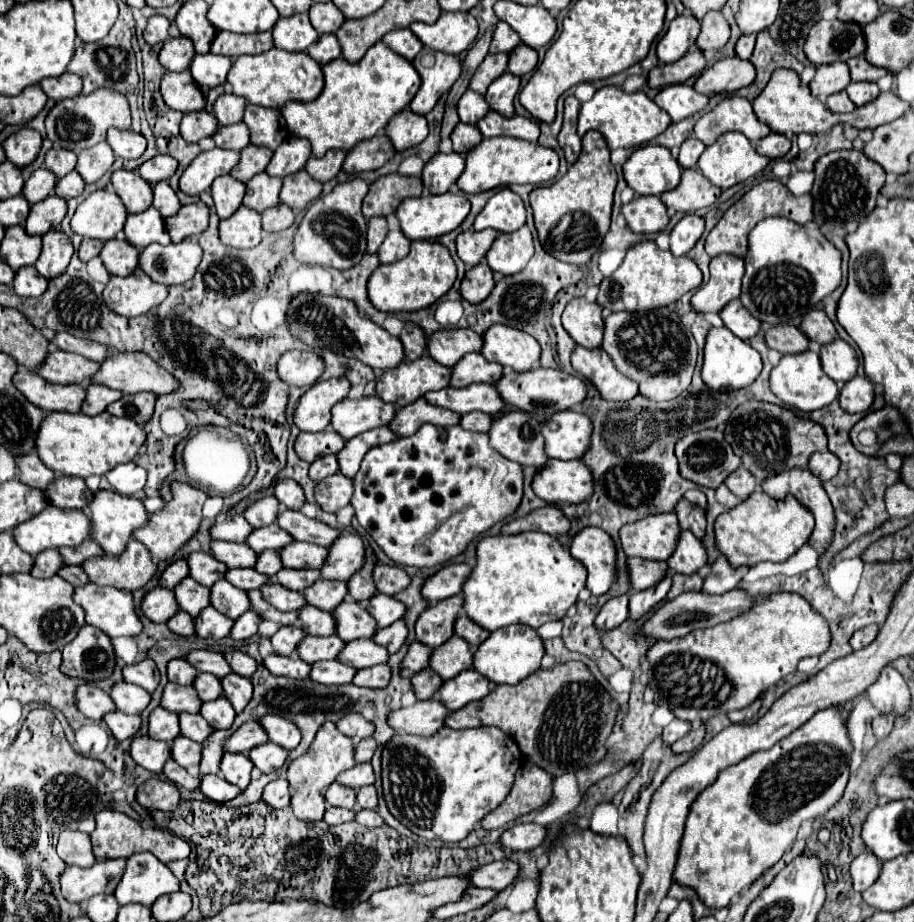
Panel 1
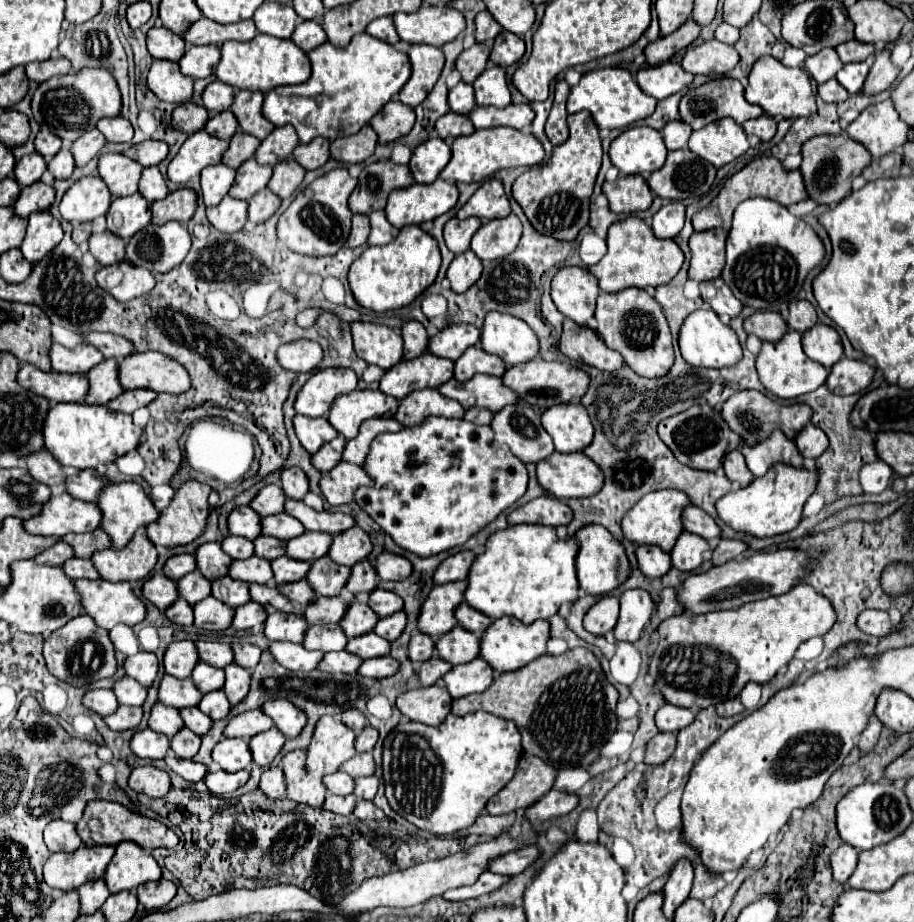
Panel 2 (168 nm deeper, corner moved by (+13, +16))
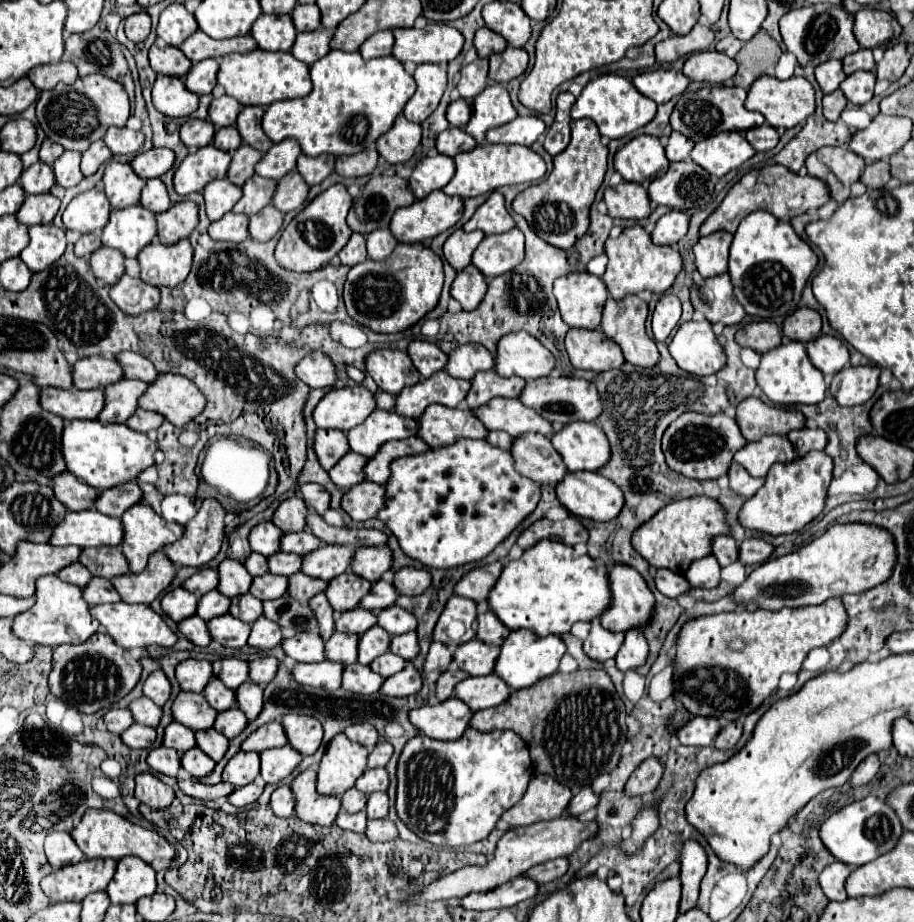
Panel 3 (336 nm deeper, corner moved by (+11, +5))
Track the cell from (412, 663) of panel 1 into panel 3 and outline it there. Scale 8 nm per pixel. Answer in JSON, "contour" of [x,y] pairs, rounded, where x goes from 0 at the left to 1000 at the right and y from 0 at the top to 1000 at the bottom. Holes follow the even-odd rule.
{"contour":[[[475,695],[470,702],[470,708],[468,708],[468,715],[464,719],[464,728],[466,730],[470,730],[470,728],[486,730],[486,728],[490,728],[492,719],[495,719],[495,704],[488,702],[486,697]]]}

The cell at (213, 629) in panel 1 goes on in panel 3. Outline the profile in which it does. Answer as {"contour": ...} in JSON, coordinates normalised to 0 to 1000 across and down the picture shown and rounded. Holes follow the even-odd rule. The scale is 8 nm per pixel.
{"contour":[[[241,667],[236,671],[230,671],[228,680],[234,695],[243,697],[245,702],[256,702],[256,704],[267,702],[274,689],[274,678],[265,676],[263,671],[254,667]]]}

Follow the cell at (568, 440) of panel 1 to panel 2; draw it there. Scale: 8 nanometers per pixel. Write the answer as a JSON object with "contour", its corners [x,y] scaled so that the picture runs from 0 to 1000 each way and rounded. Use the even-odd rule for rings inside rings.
{"contour":[[[630,436],[597,443],[593,462],[604,473],[611,490],[637,490],[650,471],[641,443]]]}

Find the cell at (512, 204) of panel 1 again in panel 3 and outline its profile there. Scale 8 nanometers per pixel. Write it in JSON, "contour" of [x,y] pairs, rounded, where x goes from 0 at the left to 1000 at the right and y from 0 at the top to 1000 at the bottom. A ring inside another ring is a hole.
{"contour":[[[540,207],[532,216],[532,220],[521,227],[516,238],[505,248],[512,253],[519,248],[525,248],[532,255],[540,255],[540,253],[554,253],[560,246],[562,246],[562,238],[558,235],[558,231],[551,225],[551,214],[549,214],[549,209]]]}

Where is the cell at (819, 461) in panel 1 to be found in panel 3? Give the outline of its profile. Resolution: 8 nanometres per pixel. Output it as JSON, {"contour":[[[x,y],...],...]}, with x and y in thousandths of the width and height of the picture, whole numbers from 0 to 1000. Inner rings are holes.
{"contour":[[[884,463],[864,467],[864,470],[862,470],[862,476],[864,476],[864,480],[869,483],[869,489],[871,489],[875,496],[882,493],[884,489],[891,489],[891,487],[897,489],[897,487],[906,480],[906,474],[902,472],[899,465],[884,465]]]}

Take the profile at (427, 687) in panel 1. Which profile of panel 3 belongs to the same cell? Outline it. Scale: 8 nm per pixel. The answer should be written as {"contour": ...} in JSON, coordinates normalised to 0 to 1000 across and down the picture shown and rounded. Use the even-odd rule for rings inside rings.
{"contour":[[[488,728],[486,732],[481,732],[481,736],[477,741],[477,756],[479,756],[479,760],[492,758],[497,754],[499,741],[503,741],[510,734],[512,734],[510,728]]]}

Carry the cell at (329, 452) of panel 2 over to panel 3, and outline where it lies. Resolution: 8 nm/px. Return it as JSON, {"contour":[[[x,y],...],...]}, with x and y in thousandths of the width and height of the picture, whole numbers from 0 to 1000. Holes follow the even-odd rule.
{"contour":[[[383,489],[381,493],[376,493],[376,498],[372,498],[372,502],[368,502],[368,507],[363,507],[359,513],[363,517],[363,522],[381,533],[383,528],[400,522],[400,515],[398,515],[398,507],[400,507],[403,498],[398,493],[392,493],[387,489]]]}

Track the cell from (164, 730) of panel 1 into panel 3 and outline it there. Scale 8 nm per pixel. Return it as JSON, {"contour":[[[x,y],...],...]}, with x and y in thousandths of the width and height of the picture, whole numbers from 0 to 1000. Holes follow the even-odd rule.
{"contour":[[[188,782],[188,784],[182,789],[182,795],[179,795],[179,808],[193,812],[195,817],[204,817],[206,812],[214,810],[212,793],[206,791],[206,789],[201,789],[199,784]]]}

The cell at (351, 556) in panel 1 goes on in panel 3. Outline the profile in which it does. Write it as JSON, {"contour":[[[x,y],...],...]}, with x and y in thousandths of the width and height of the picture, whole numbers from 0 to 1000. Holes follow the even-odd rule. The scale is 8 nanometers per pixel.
{"contour":[[[396,593],[389,595],[389,606],[385,608],[385,619],[405,632],[411,632],[418,621],[429,615],[427,593]]]}

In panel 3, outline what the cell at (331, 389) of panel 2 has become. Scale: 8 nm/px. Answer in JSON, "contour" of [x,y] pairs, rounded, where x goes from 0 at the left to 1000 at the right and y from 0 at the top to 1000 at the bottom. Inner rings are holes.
{"contour":[[[374,420],[363,422],[344,444],[344,457],[350,465],[383,467],[398,459],[398,454],[411,444],[409,426],[400,420]]]}

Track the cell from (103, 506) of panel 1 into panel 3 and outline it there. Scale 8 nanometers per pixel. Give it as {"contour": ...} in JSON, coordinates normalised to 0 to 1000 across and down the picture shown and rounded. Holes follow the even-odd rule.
{"contour":[[[151,546],[144,548],[136,559],[136,602],[144,615],[144,621],[155,621],[166,600],[179,591],[193,589],[201,580],[201,569],[186,567],[168,556],[166,550]]]}

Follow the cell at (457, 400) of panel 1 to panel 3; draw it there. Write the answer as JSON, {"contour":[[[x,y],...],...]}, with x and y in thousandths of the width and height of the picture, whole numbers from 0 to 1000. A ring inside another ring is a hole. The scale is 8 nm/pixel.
{"contour":[[[538,433],[534,441],[525,441],[519,446],[527,459],[538,467],[554,467],[560,474],[569,474],[575,470],[591,470],[591,472],[606,472],[604,459],[595,454],[591,448],[575,441],[569,433]]]}

